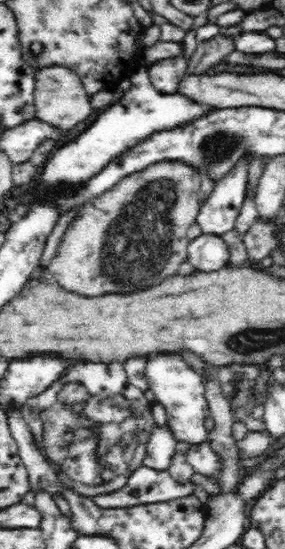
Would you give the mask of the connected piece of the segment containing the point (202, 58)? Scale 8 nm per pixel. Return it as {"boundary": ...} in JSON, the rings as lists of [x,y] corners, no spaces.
{"boundary":[[[219,34],[197,43],[196,50],[194,50],[190,59],[187,60],[185,74],[200,76],[207,74],[208,68],[212,69],[234,48],[232,38],[226,38]]]}

